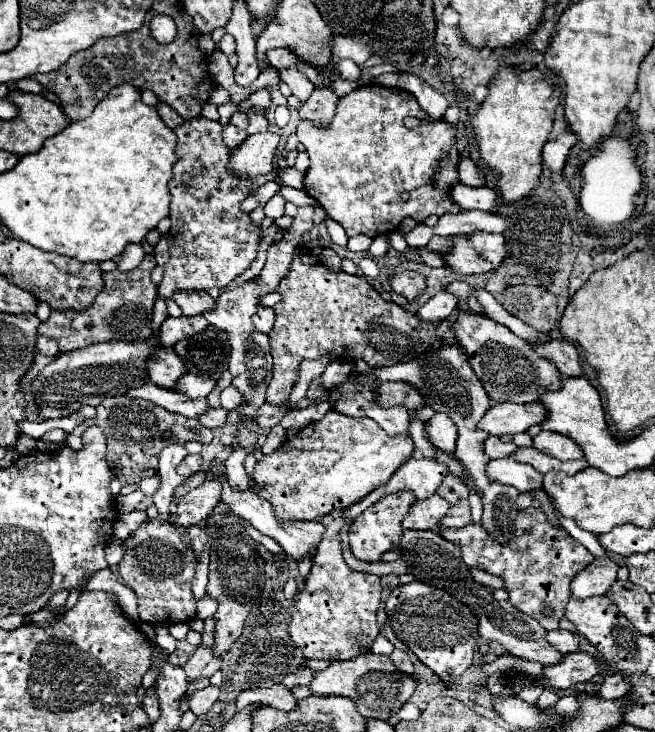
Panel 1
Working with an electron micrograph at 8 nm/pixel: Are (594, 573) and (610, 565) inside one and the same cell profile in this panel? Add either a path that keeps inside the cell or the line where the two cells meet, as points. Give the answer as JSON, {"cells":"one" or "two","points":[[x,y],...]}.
{"cells":"one","points":[[602,569]]}

